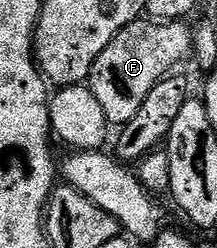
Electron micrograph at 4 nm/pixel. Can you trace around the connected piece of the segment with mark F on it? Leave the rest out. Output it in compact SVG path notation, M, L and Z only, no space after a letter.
M141 18L128 24L98 54L92 72L86 84L92 89L94 98L102 106L109 125L123 126L129 124L142 110L144 99L158 86L158 82L169 75L171 68L176 68L184 59L192 56L191 27L179 20L157 22L151 18Z

